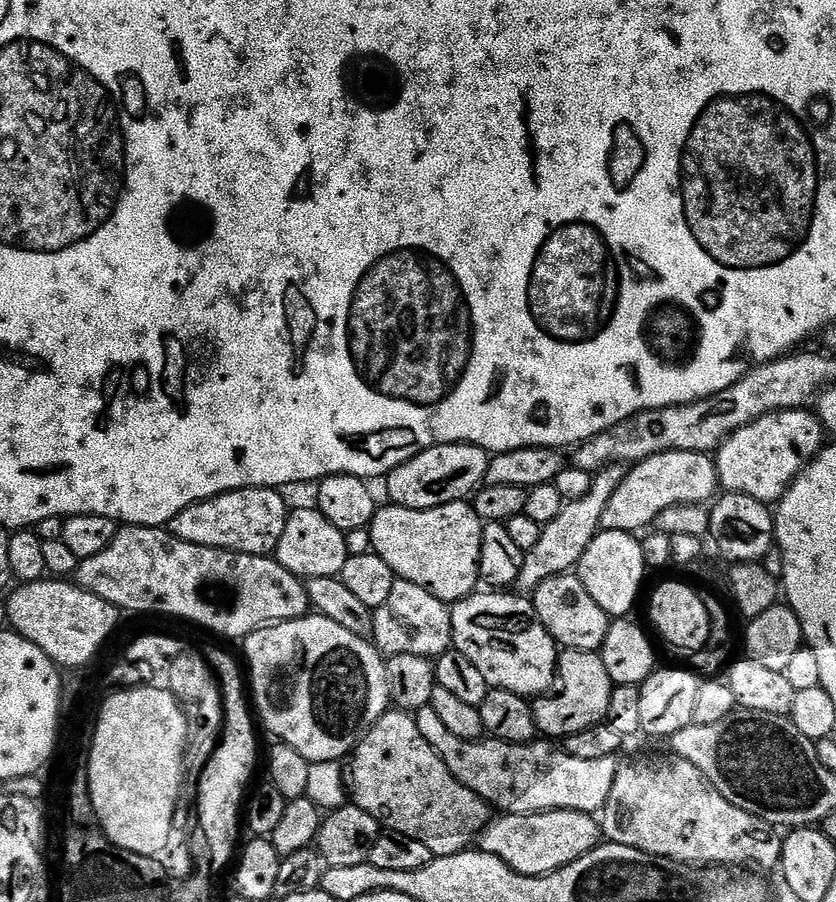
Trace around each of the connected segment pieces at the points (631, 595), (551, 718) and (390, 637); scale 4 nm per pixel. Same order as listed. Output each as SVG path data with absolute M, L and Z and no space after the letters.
M617 528L601 529L576 569L577 577L586 586L587 593L594 598L594 602L602 610L606 610L609 617L615 619L623 619L632 614L631 610L640 596L640 588L644 582L644 568L639 564L644 556L644 548L636 539L633 533Z
M565 651L558 662L558 676L562 694L548 708L537 705L533 707L536 729L546 738L563 737L566 727L569 727L571 733L577 733L599 723L607 715L614 689L605 662L596 652Z
M407 582L393 583L390 598L381 608L375 609L376 625L372 632L376 635L376 644L388 656L432 656L439 658L450 652L452 642L452 613L449 605L440 600L427 588Z

